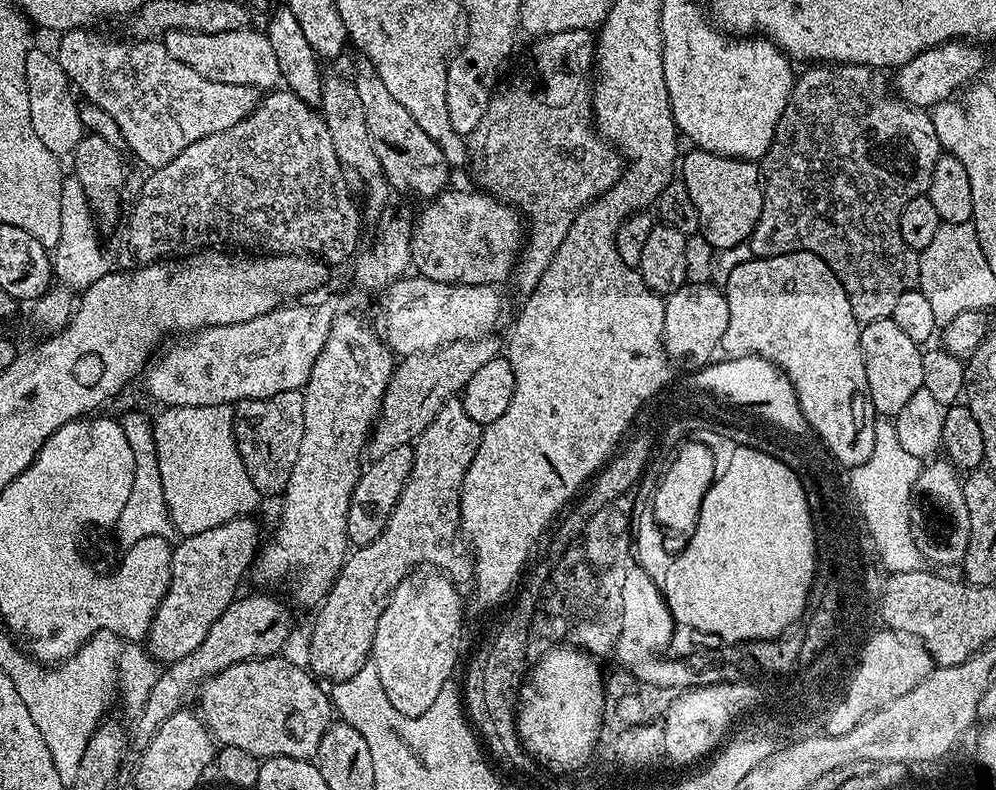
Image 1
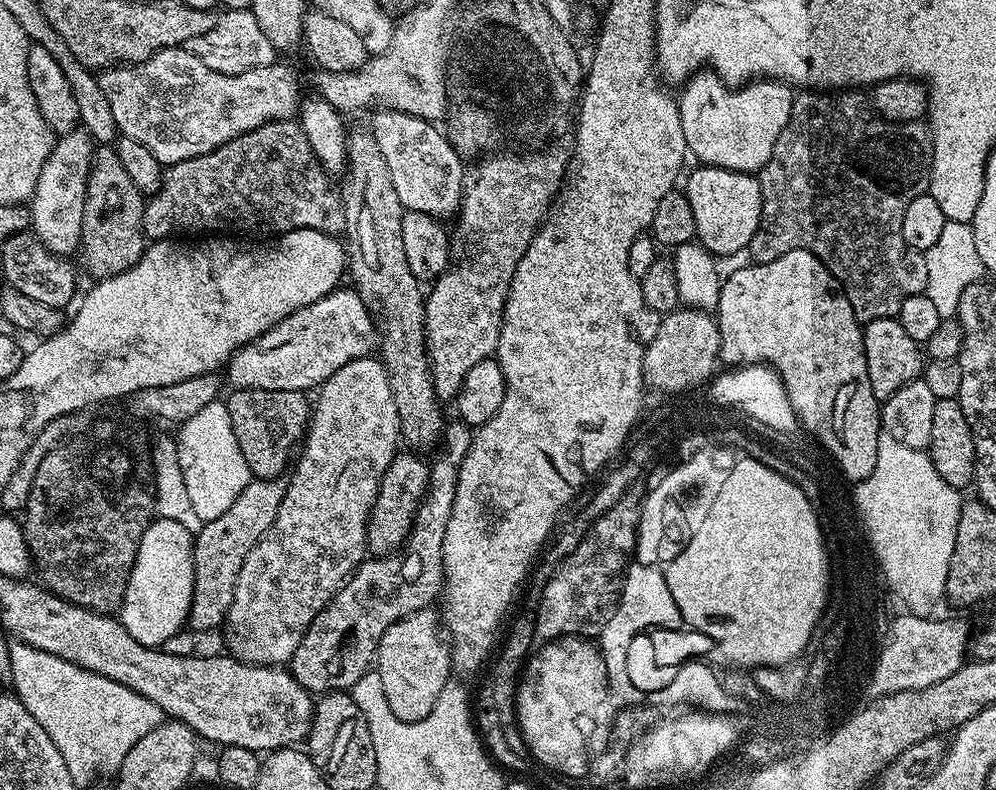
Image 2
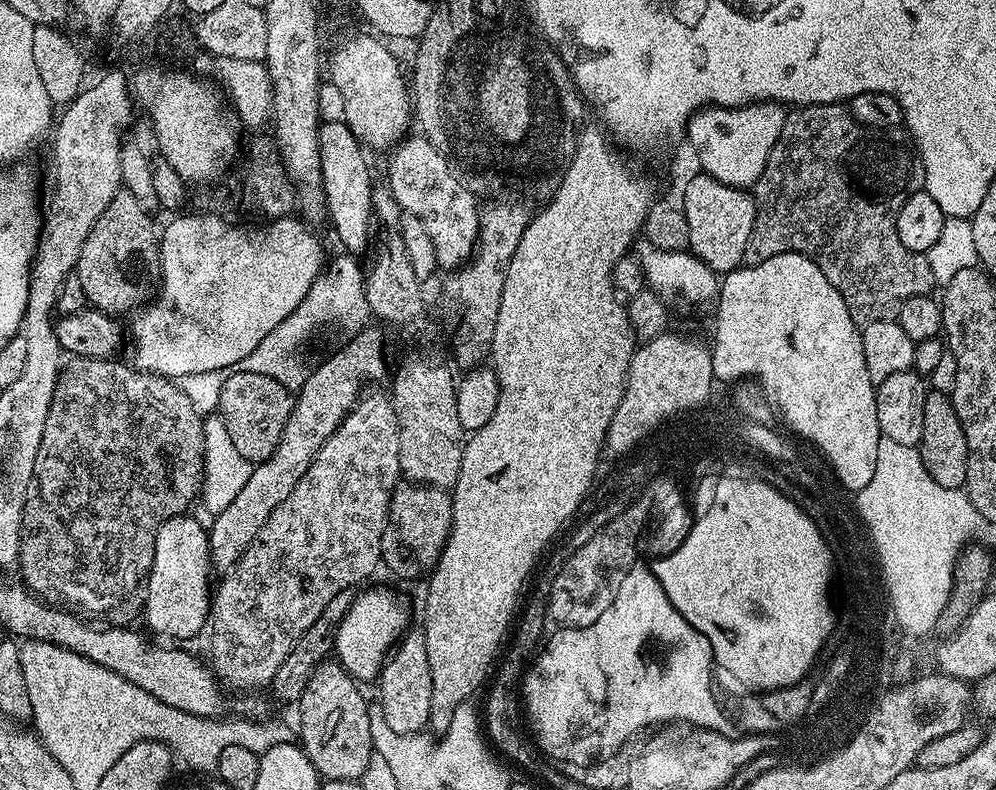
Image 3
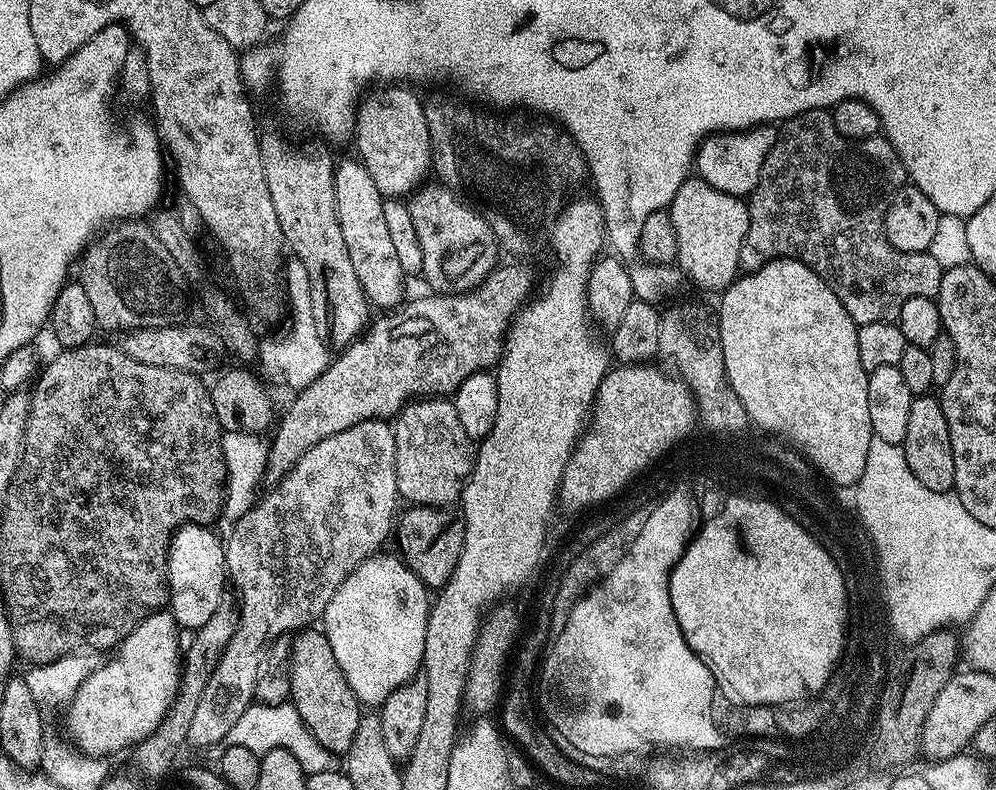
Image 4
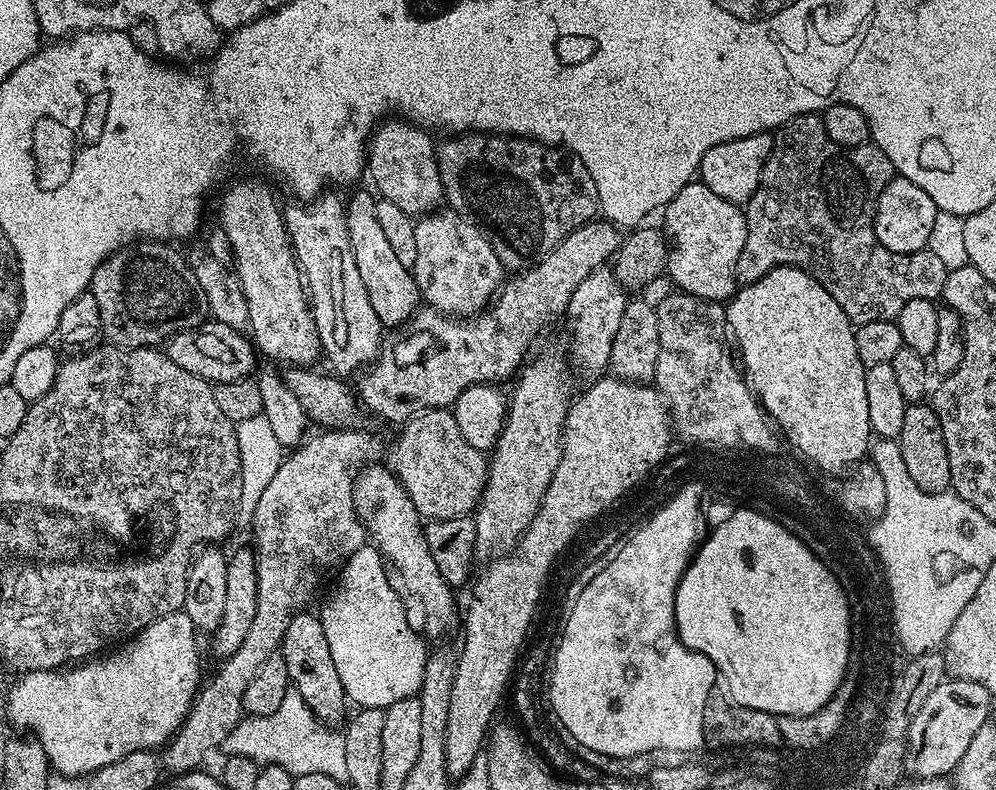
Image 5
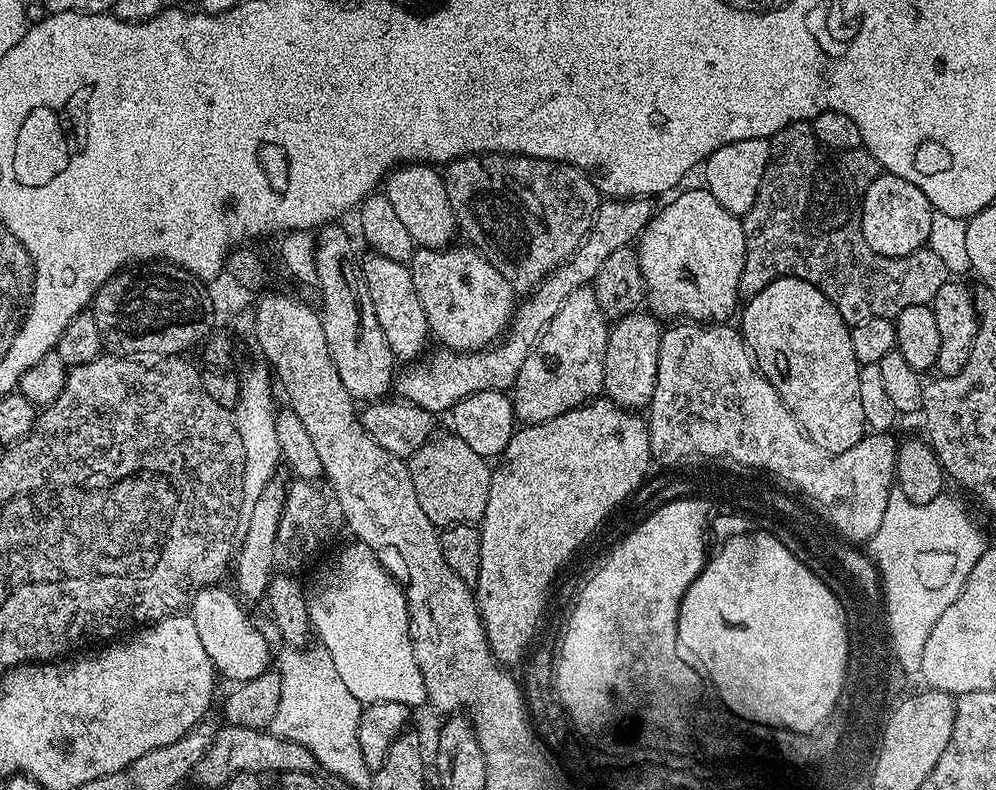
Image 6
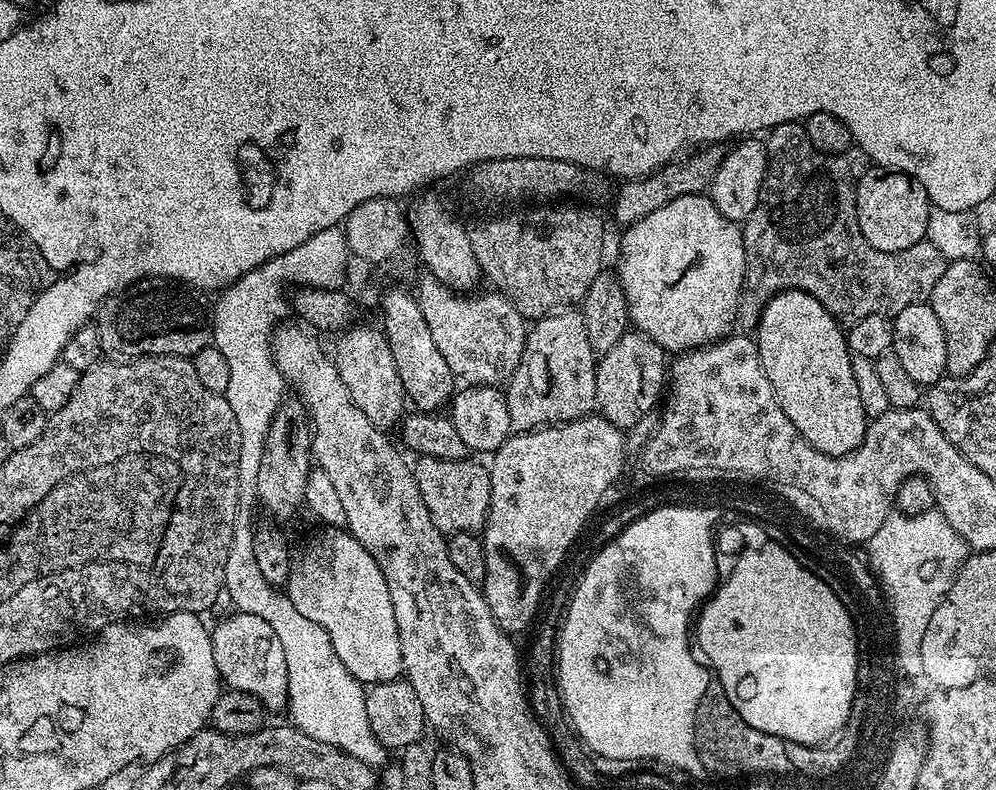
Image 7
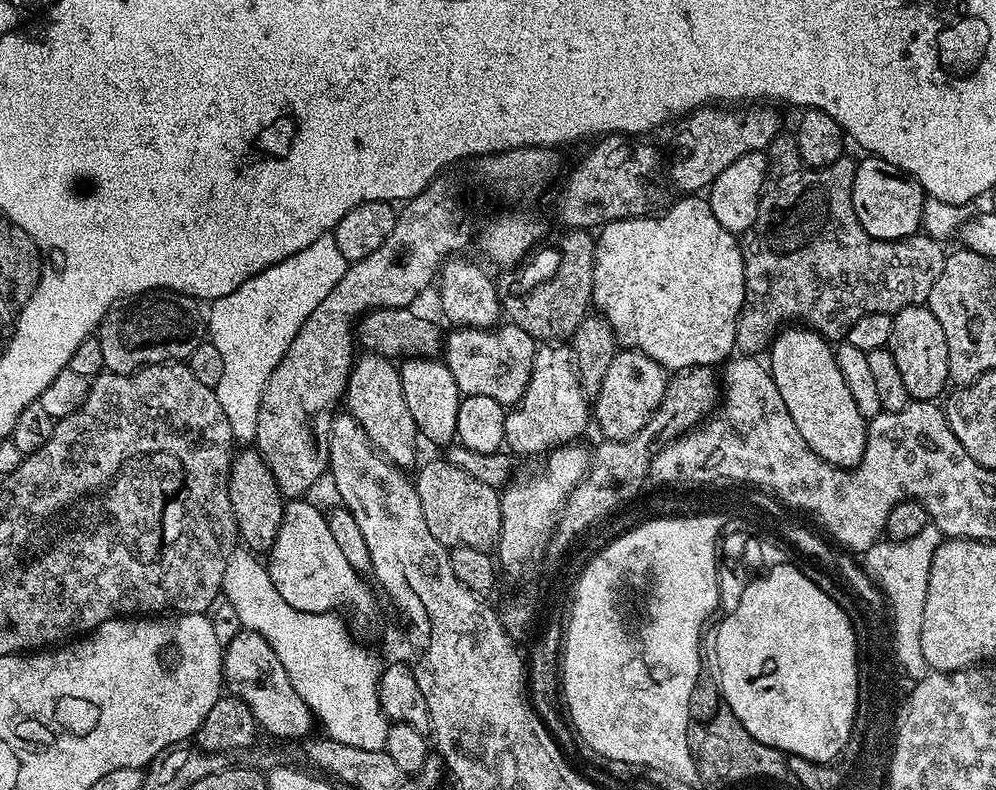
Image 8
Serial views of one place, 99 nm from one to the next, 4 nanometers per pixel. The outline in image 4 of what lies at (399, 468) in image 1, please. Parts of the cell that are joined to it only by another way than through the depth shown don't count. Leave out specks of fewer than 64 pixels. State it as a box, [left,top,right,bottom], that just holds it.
[394,506,464,590]

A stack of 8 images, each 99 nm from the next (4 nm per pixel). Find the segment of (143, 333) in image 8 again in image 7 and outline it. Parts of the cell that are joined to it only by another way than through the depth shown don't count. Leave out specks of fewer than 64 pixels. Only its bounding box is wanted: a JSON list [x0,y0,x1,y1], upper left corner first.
[94,278,213,362]

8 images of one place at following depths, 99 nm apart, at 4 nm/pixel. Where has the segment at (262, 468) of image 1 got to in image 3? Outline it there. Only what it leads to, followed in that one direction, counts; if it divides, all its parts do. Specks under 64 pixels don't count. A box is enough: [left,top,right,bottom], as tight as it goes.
[218,374,293,465]

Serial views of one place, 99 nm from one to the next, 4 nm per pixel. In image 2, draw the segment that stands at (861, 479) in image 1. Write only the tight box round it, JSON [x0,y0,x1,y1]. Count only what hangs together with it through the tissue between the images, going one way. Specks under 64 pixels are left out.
[859,431,962,614]

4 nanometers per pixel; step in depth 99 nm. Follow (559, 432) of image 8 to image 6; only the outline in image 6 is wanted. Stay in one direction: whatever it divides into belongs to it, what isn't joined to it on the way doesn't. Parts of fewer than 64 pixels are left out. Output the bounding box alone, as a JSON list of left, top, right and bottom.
[510,287,609,425]

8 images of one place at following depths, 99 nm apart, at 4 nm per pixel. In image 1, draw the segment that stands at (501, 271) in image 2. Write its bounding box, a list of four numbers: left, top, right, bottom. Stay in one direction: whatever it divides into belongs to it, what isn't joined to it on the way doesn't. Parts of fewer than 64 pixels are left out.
[366,28,626,457]

